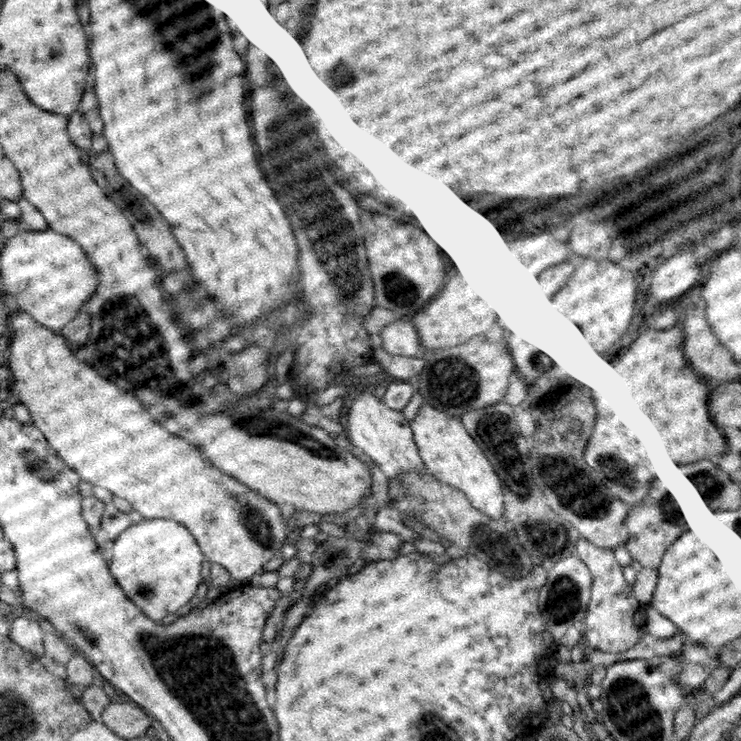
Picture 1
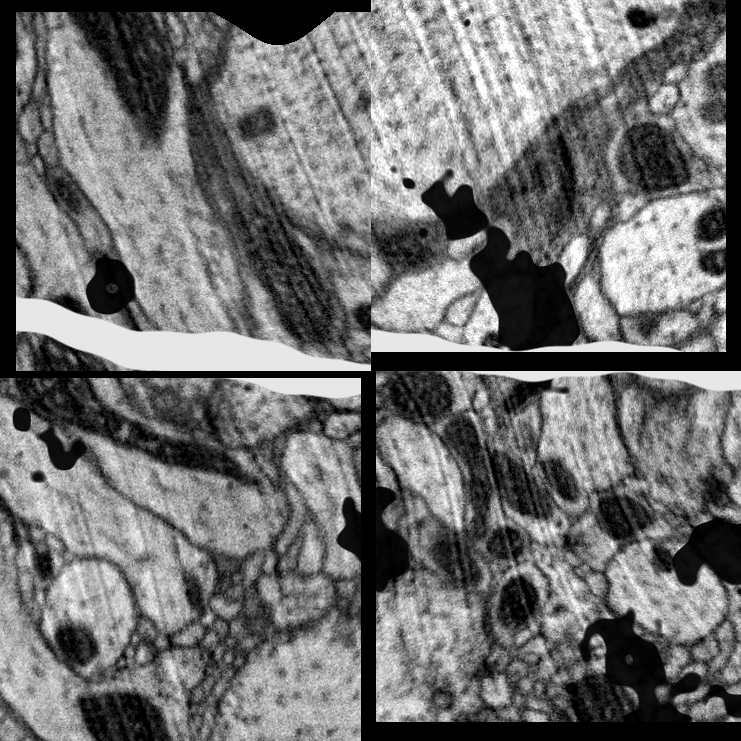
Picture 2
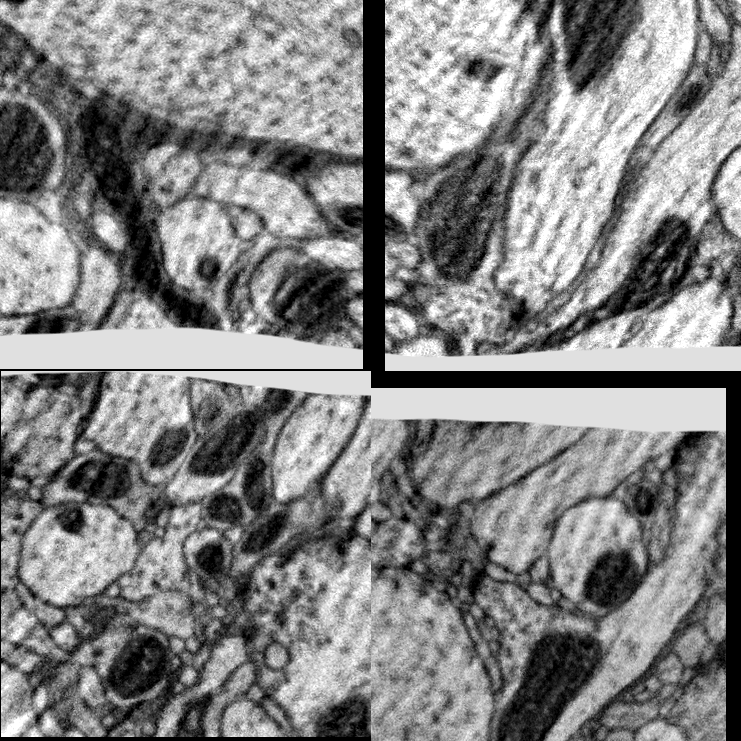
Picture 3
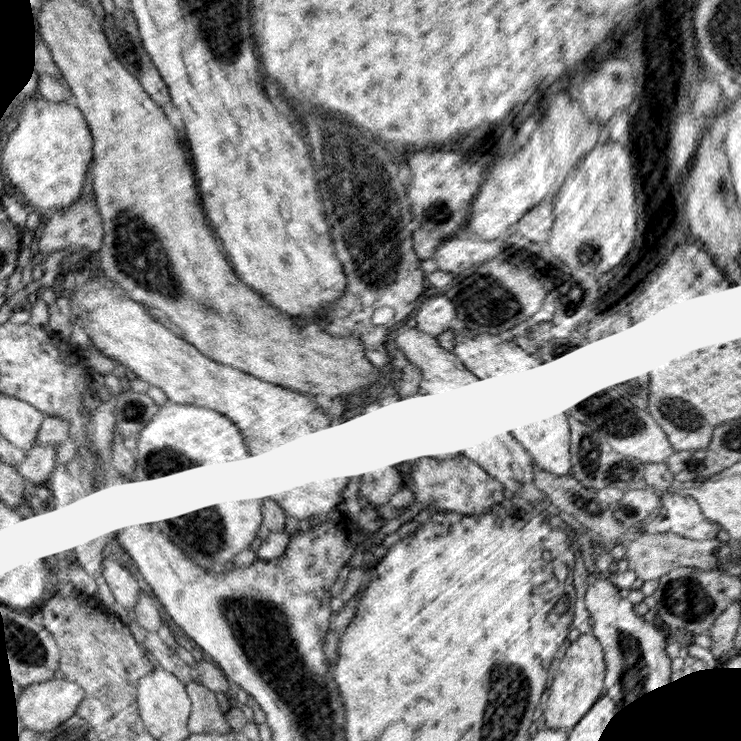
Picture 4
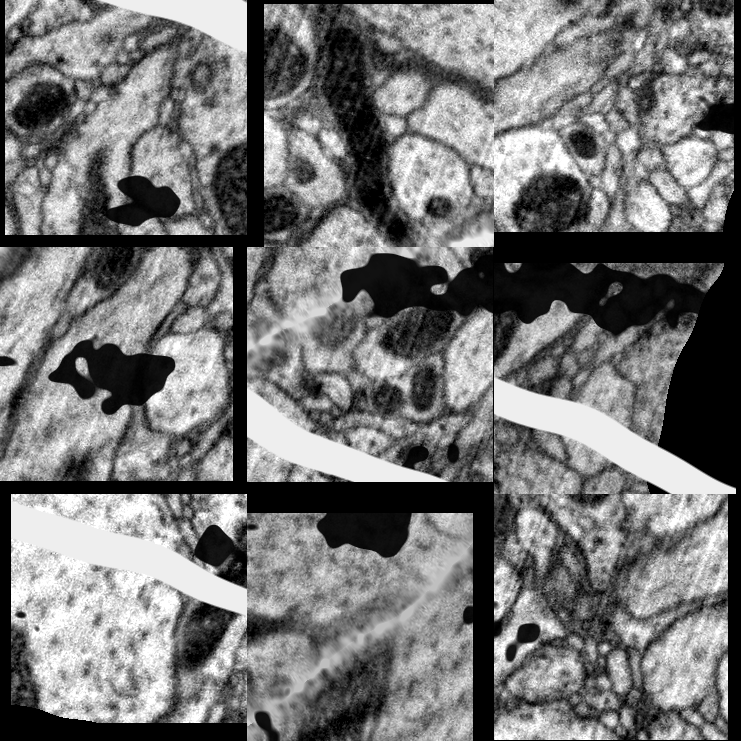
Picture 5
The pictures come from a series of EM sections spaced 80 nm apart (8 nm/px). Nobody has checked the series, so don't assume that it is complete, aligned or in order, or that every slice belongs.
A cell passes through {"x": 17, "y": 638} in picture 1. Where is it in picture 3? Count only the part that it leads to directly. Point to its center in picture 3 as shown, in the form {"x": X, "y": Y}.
{"x": 717, "y": 622}

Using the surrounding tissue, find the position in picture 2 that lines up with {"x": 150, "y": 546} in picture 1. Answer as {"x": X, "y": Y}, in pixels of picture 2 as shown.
{"x": 83, "y": 595}

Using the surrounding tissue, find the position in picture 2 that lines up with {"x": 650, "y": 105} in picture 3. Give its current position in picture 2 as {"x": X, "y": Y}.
{"x": 94, "y": 187}

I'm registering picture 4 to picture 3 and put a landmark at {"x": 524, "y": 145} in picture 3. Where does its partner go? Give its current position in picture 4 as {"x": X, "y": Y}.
{"x": 287, "y": 104}

